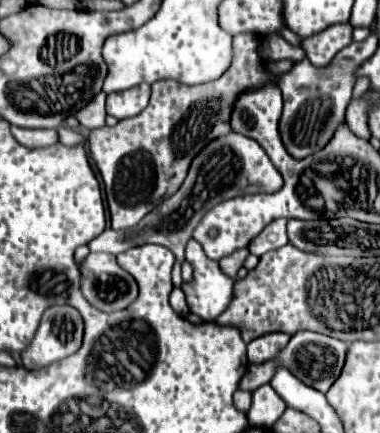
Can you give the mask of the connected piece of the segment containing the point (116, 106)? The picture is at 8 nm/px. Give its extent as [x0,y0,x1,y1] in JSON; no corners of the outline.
[107,84,151,120]

